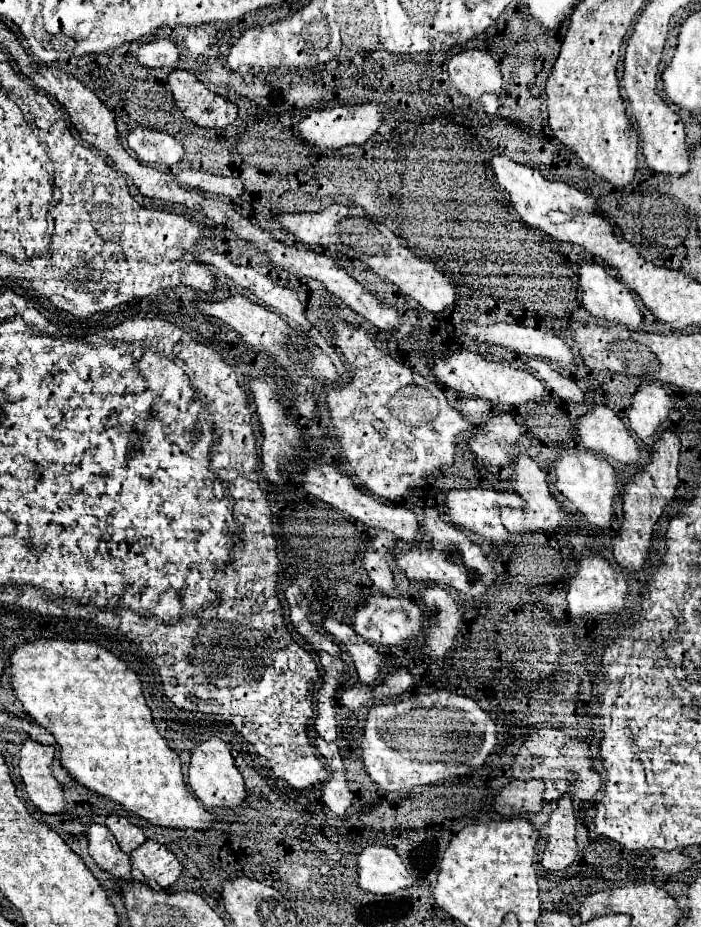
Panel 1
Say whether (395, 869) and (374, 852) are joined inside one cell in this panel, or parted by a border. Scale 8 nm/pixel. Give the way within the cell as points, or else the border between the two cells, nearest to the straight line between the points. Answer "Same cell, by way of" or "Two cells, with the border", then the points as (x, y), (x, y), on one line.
Same cell, by way of (389, 855)

